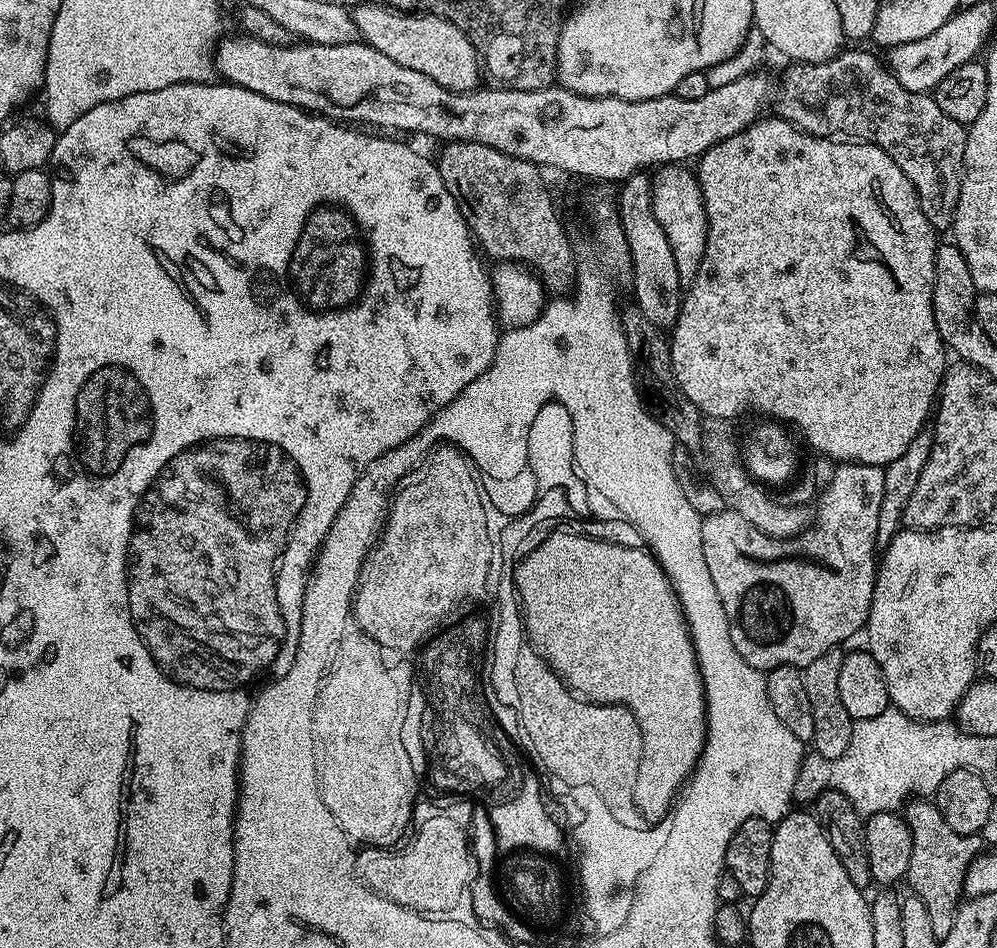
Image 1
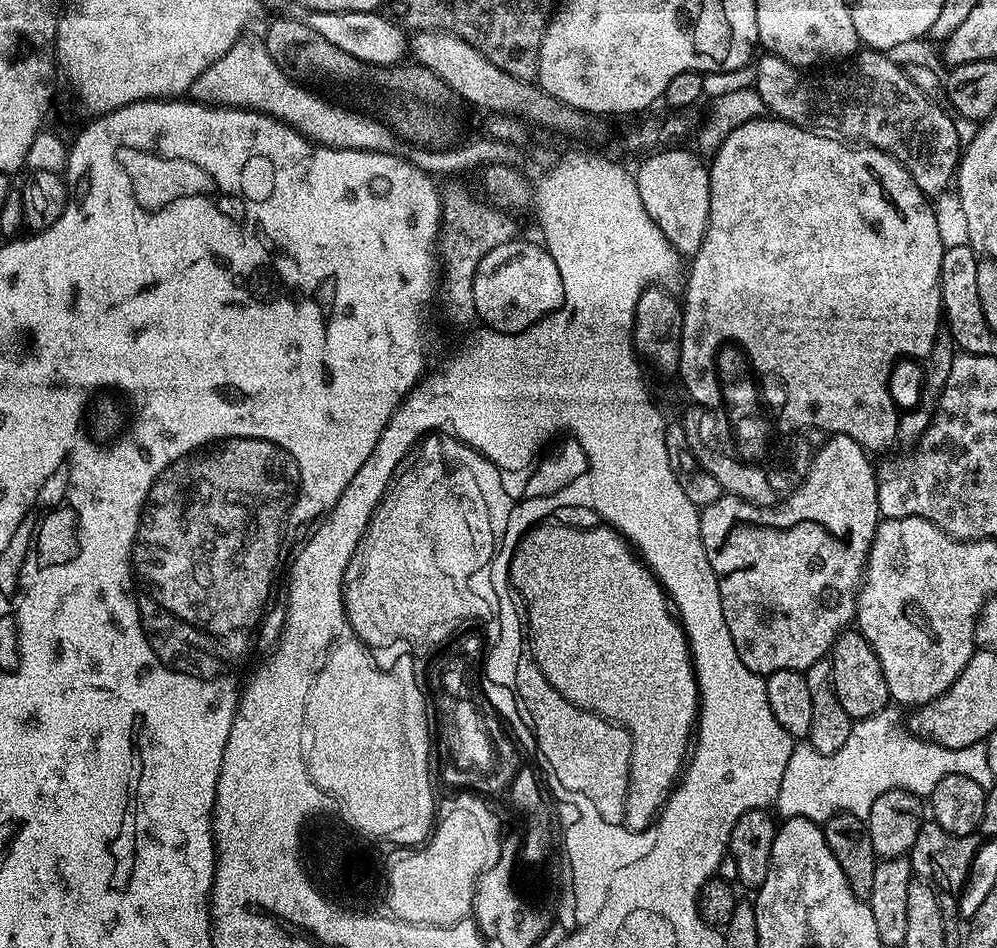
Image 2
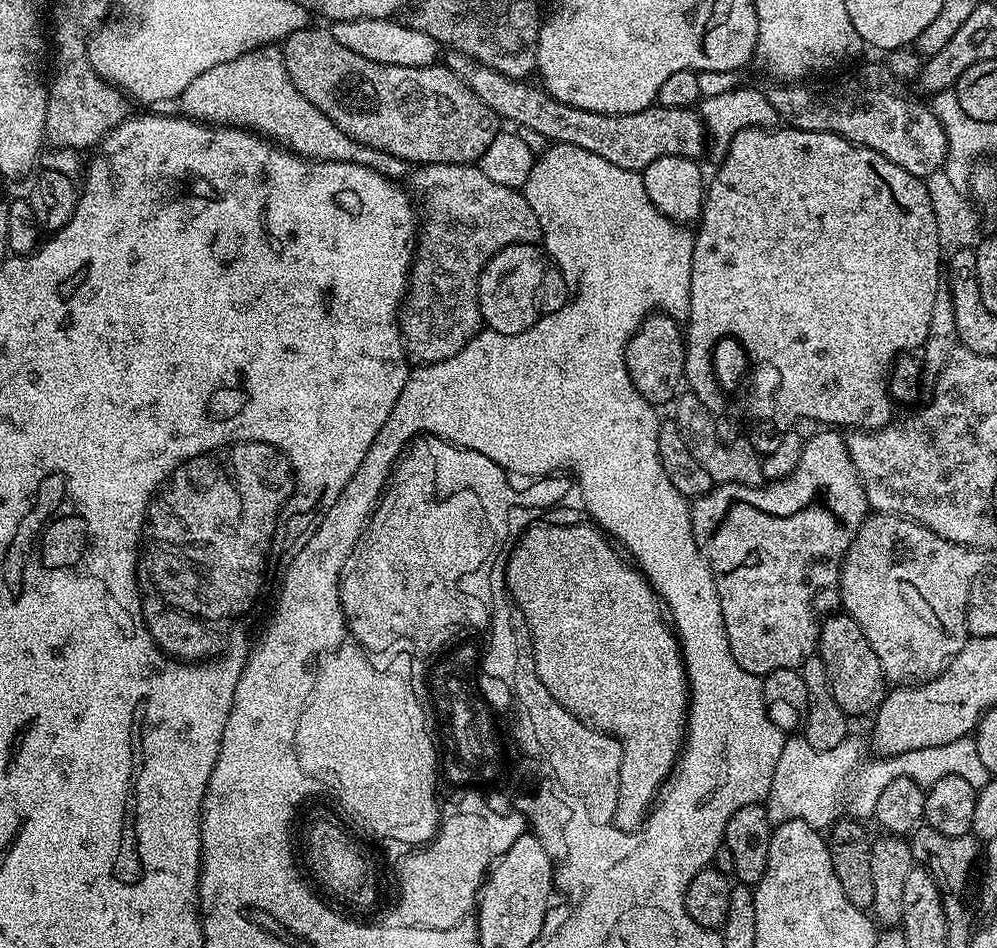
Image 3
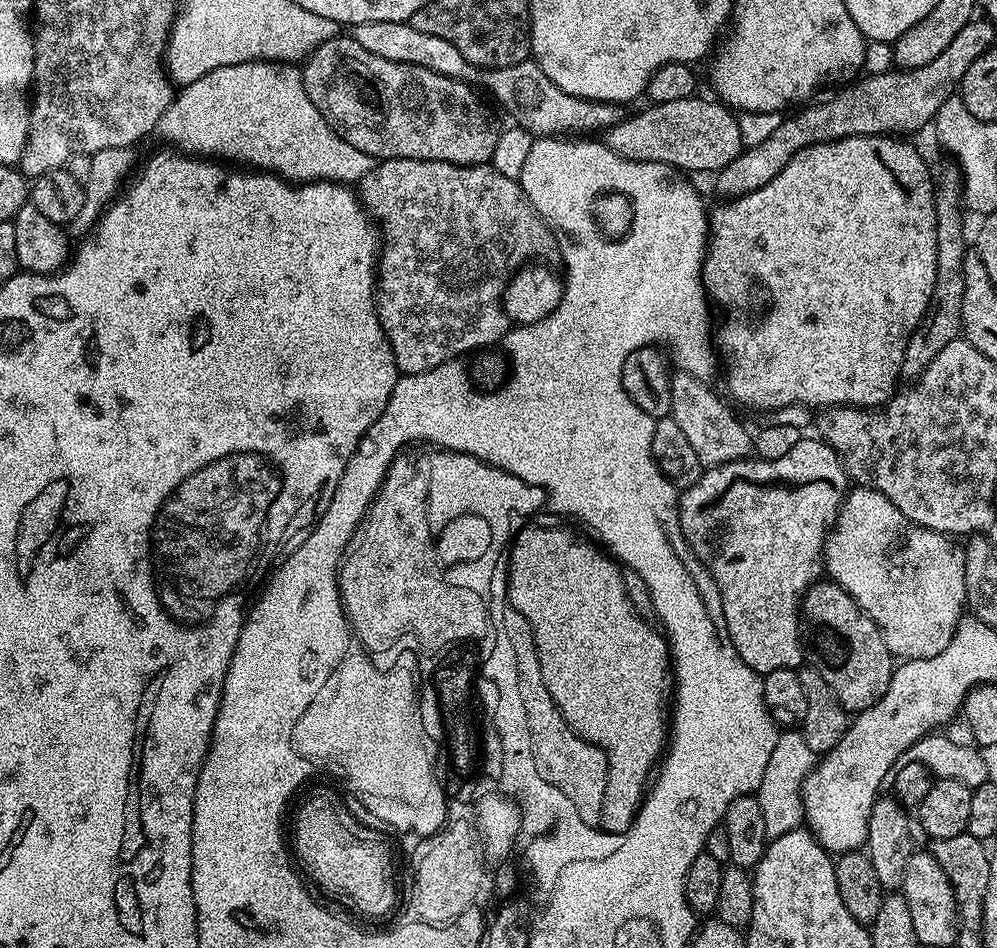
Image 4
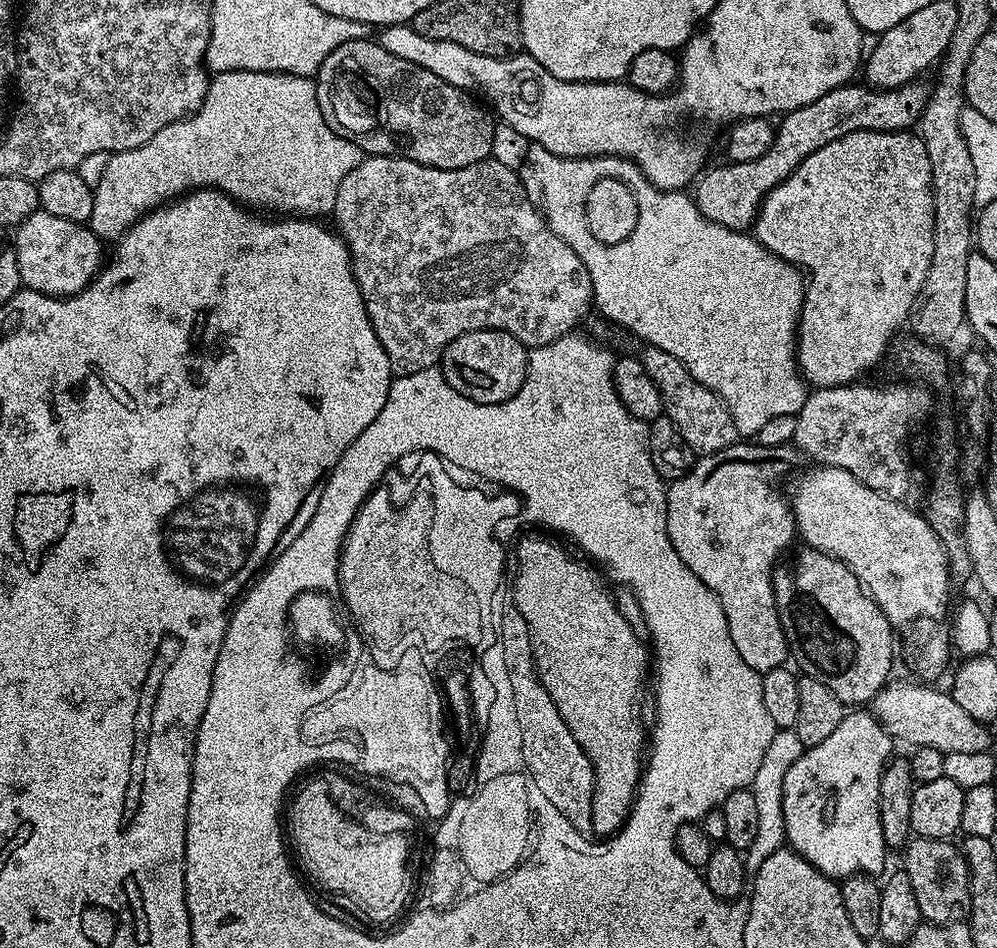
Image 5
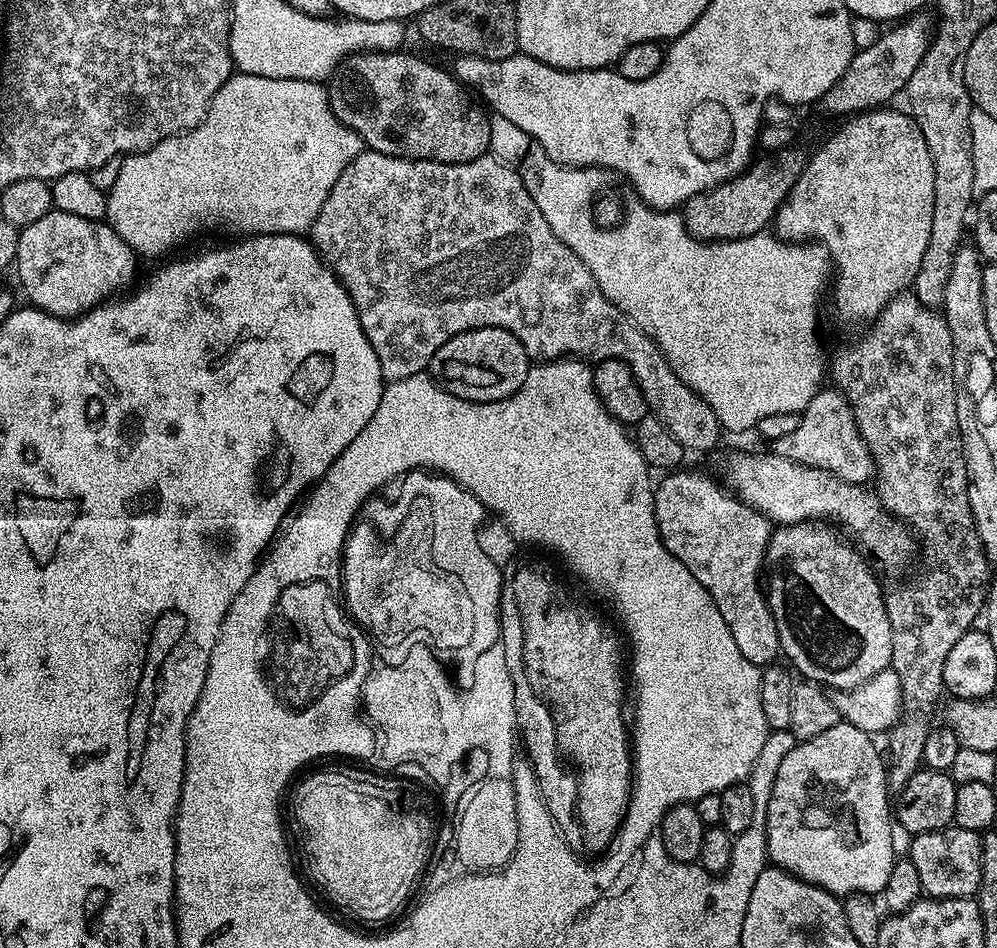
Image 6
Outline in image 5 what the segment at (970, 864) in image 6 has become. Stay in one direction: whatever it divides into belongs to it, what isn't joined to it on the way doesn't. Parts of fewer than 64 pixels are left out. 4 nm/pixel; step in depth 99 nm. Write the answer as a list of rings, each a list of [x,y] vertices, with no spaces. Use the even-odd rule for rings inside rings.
[[[916,836],[909,839],[903,849],[904,864],[902,871],[910,878],[910,883],[914,888],[914,897],[918,898],[918,910],[921,917],[929,924],[954,924],[963,921],[968,915],[970,906],[970,878],[968,877],[968,867],[964,861],[964,853],[959,847],[952,845],[951,839],[935,840],[925,836]]]

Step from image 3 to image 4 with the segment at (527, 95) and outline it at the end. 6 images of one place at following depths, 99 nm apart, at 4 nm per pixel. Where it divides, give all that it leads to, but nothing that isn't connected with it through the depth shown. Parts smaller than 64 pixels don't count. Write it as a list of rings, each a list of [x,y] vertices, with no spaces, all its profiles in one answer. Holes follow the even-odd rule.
[[[691,96],[649,105],[634,116],[625,115],[617,120],[603,133],[603,143],[627,160],[654,161],[676,170],[715,174],[732,162],[744,145],[739,117],[727,105],[712,100]]]

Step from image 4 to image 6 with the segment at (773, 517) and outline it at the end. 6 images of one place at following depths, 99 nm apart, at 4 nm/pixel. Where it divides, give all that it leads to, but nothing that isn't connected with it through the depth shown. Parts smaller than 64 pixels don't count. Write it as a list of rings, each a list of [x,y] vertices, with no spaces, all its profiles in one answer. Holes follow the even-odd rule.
[[[676,470],[668,476],[664,481],[655,485],[654,491],[654,512],[656,521],[658,522],[658,530],[662,542],[666,546],[666,550],[670,550],[670,554],[674,554],[674,558],[678,558],[678,562],[682,562],[682,566],[686,566],[686,570],[690,570],[690,574],[694,574],[694,578],[698,578],[698,582],[702,582],[702,586],[706,586],[706,590],[710,594],[710,598],[714,598],[714,606],[718,606],[718,614],[722,614],[726,626],[730,626],[730,634],[734,634],[734,642],[738,645],[738,650],[742,650],[742,654],[750,662],[754,662],[757,666],[767,666],[781,655],[780,639],[778,638],[778,626],[772,617],[772,611],[768,605],[768,598],[765,589],[762,587],[762,576],[760,580],[760,567],[765,567],[766,553],[768,550],[768,539],[774,531],[773,521],[762,515],[756,508],[752,508],[748,504],[744,504],[733,494],[719,479],[711,480],[708,476],[703,476],[700,472],[684,472],[685,470]]]

